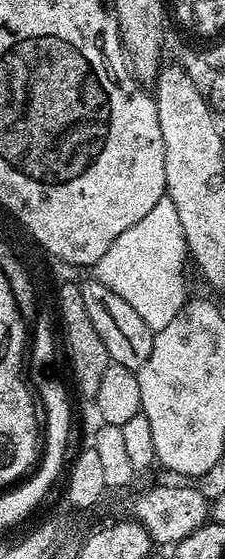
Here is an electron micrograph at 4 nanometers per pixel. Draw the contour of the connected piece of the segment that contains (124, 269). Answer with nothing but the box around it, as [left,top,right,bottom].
[95,197,187,333]

